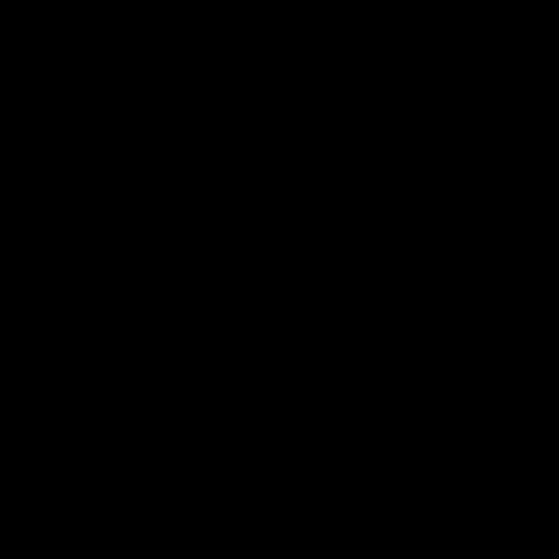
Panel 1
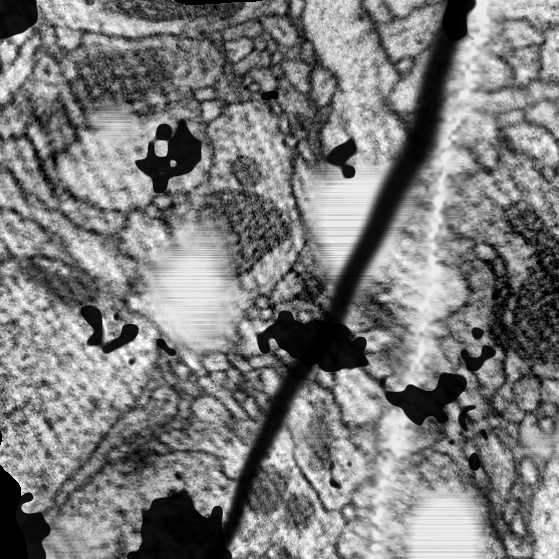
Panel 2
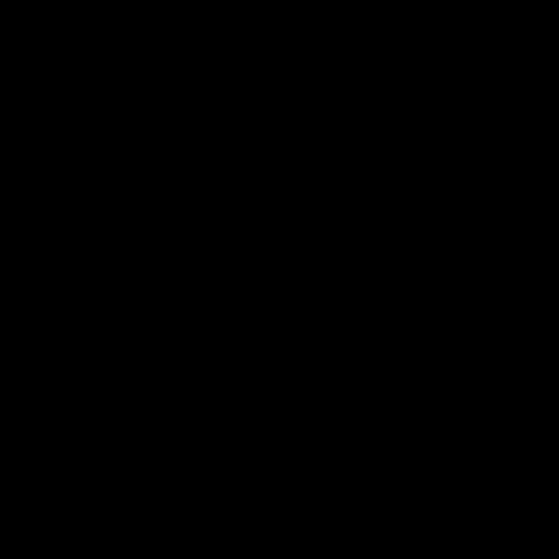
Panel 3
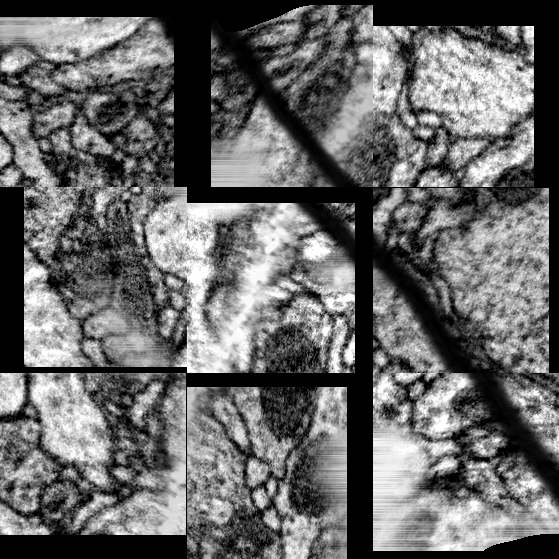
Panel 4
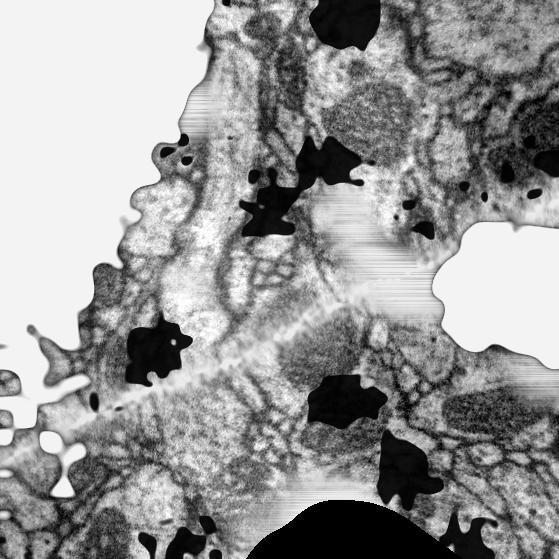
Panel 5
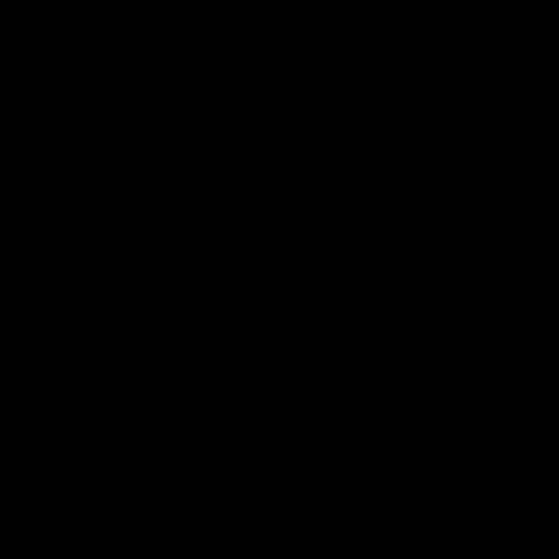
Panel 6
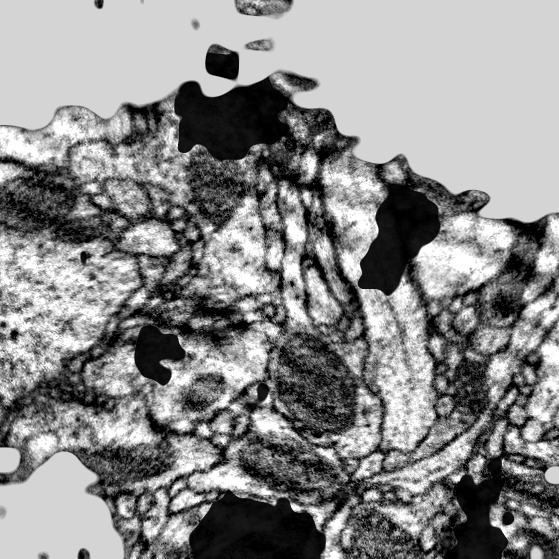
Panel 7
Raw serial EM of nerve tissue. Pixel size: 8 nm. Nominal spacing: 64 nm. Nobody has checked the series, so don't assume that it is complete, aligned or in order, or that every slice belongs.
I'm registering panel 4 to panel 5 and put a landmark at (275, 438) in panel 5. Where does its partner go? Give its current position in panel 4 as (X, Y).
(265, 498)

